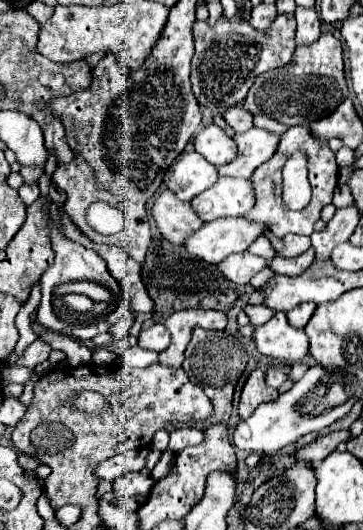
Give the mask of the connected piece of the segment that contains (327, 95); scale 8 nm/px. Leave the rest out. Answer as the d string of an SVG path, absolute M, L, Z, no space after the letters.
M325 33L315 41L315 45L297 49L289 65L259 75L241 107L251 115L267 115L291 127L331 115L345 97L347 81L343 77L343 47L335 35Z

